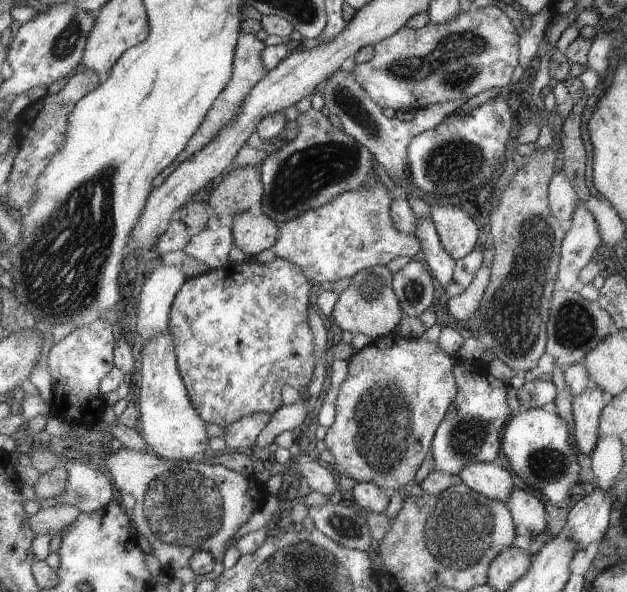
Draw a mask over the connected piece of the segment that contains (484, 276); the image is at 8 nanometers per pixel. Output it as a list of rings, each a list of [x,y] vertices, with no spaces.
[[[492,266],[481,267],[472,285],[464,293],[447,300],[447,310],[460,323],[470,321],[476,311],[482,309],[483,297],[491,282],[491,269]]]

